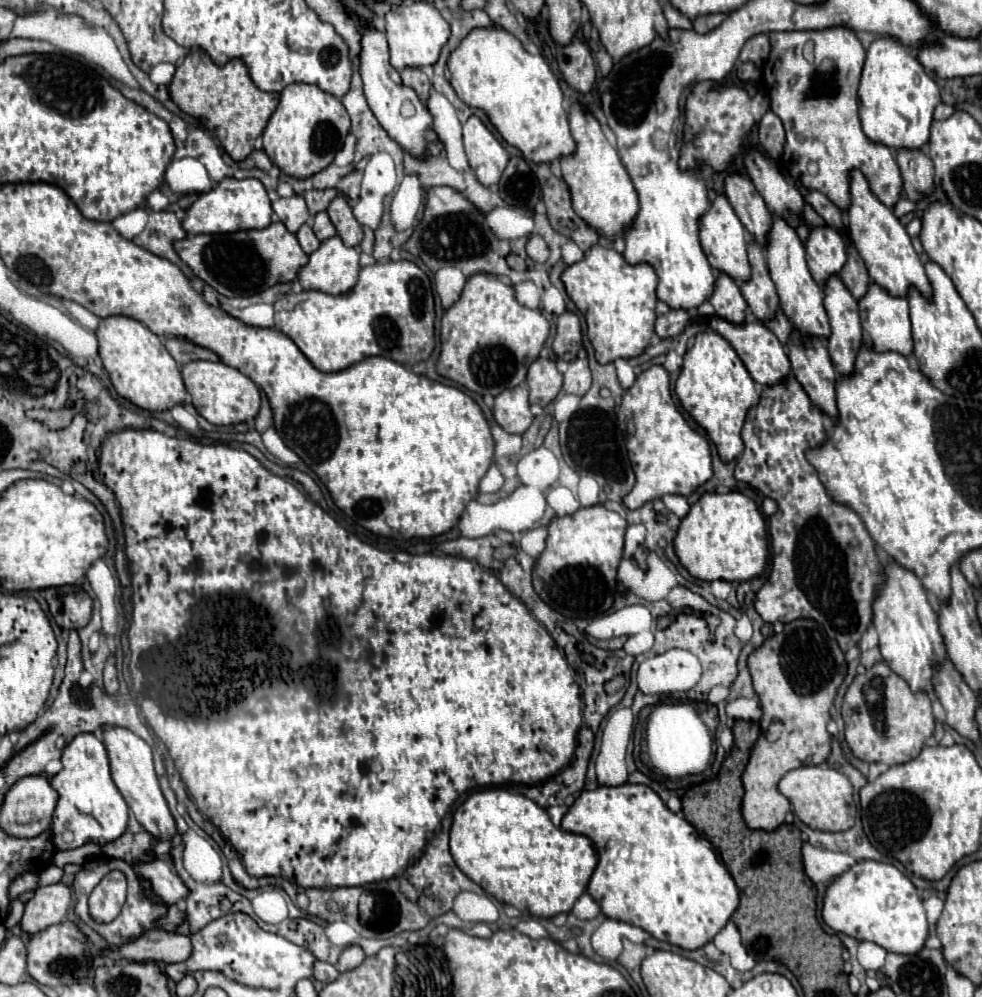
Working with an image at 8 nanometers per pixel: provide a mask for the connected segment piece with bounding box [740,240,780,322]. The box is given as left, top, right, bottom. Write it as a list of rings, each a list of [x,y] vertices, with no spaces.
[[[754,240],[748,246],[748,258],[750,258],[750,266],[752,266],[752,278],[748,282],[742,282],[740,290],[748,302],[754,318],[760,322],[766,322],[776,316],[776,312],[780,308],[780,300],[778,300],[774,282],[768,272],[766,252]]]

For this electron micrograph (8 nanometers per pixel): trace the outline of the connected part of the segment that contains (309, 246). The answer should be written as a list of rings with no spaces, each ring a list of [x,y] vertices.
[[[304,224],[304,226],[296,232],[296,238],[298,238],[298,242],[300,242],[300,246],[302,246],[302,250],[304,250],[306,254],[312,254],[312,252],[320,246],[320,240],[314,236],[314,232],[312,232],[312,228],[310,228],[308,224]]]

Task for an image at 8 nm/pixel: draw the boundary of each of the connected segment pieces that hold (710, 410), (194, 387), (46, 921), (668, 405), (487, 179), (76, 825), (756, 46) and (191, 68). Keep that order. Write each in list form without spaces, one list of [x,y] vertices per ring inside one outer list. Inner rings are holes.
[[[712,330],[700,332],[694,346],[684,354],[684,366],[674,390],[682,408],[698,422],[698,426],[706,430],[708,438],[716,444],[720,458],[724,462],[736,460],[744,450],[740,430],[746,422],[748,410],[760,400],[760,394],[734,348]]]
[[[194,360],[180,368],[184,386],[192,396],[192,406],[204,416],[210,424],[228,426],[250,420],[260,410],[260,390],[258,386],[244,376],[240,370],[226,366],[222,362],[208,362],[208,360]]]
[[[64,884],[38,886],[34,896],[24,906],[22,916],[22,932],[38,934],[52,924],[60,924],[68,912],[72,902],[72,890]]]
[[[650,366],[644,370],[632,388],[624,392],[618,422],[620,428],[630,428],[626,448],[632,470],[636,474],[632,492],[628,492],[622,500],[628,510],[636,510],[650,500],[662,498],[664,494],[688,496],[700,484],[710,480],[710,444],[702,434],[692,430],[684,416],[678,412],[670,392],[670,376],[662,366]]]
[[[470,116],[464,124],[464,148],[476,178],[484,186],[498,184],[510,156],[476,116]]]
[[[88,732],[76,734],[74,740],[64,748],[60,760],[62,770],[50,780],[52,788],[58,792],[58,804],[50,828],[52,844],[56,846],[56,850],[74,850],[88,842],[104,844],[116,840],[126,830],[128,806],[110,776],[106,748],[100,742],[100,738]]]
[[[758,34],[746,42],[746,46],[740,52],[740,60],[742,62],[764,62],[764,58],[768,58],[768,54],[770,54],[768,34]]]
[[[192,48],[186,60],[176,68],[168,92],[176,106],[182,112],[194,116],[200,126],[218,138],[224,152],[236,162],[244,160],[254,150],[254,140],[262,134],[280,98],[276,92],[258,90],[242,60],[216,66],[202,48]]]

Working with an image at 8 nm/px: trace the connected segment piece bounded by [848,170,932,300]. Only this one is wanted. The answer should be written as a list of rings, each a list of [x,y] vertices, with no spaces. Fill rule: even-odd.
[[[854,170],[850,178],[850,210],[848,210],[848,236],[852,238],[852,244],[856,246],[858,254],[862,256],[866,270],[870,274],[870,280],[876,282],[882,290],[886,290],[892,296],[906,298],[908,292],[914,288],[918,290],[926,300],[932,300],[932,286],[926,276],[924,264],[920,256],[914,252],[910,236],[906,228],[900,224],[900,220],[894,216],[890,208],[886,208],[868,188],[866,178]]]

